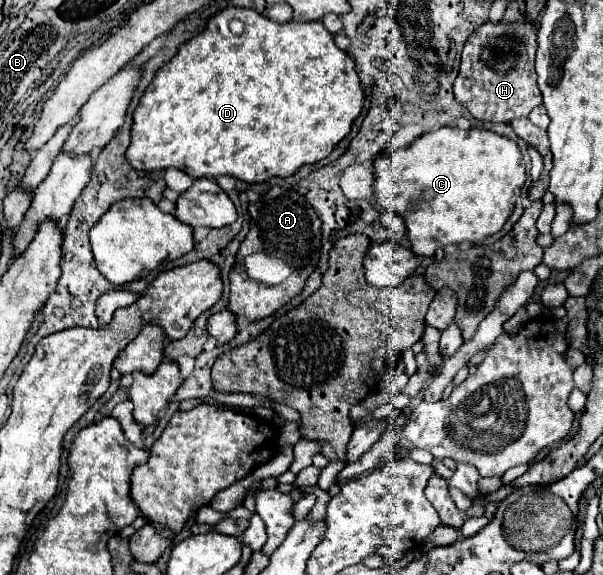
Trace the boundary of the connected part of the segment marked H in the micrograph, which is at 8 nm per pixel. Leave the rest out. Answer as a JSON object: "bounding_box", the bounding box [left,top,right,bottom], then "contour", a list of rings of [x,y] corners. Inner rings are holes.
{"bounding_box":[453,17,541,123],"contour":[[[527,17],[517,23],[507,23],[507,29],[501,21],[479,25],[463,47],[459,75],[453,83],[455,99],[479,121],[511,123],[517,117],[527,117],[531,109],[541,105],[541,93],[535,85],[537,75],[533,71],[535,53],[537,25]],[[501,61],[505,61],[503,69]]]}

